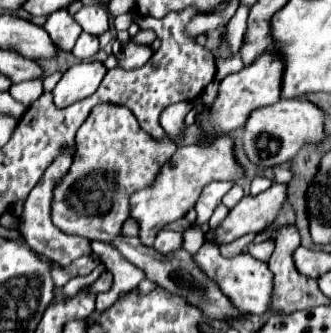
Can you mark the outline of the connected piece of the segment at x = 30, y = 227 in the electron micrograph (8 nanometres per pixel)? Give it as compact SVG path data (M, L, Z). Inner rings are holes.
M63 153L61 157L57 157L51 167L43 173L43 177L39 179L39 183L33 187L33 191L29 193L25 205L23 205L23 213L21 213L21 227L19 233L27 239L29 247L33 247L39 253L45 253L49 259L53 259L59 265L69 265L75 259L83 257L83 255L91 255L91 241L79 235L69 235L63 233L59 227L53 225L51 221L51 193L55 189L55 181L59 181L59 177L63 177L63 173L67 173L67 169L71 167L71 155Z

